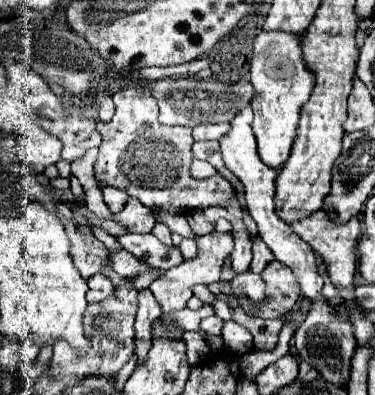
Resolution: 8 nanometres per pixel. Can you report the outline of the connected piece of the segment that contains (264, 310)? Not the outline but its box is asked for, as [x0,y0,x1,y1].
[232,261,300,319]

